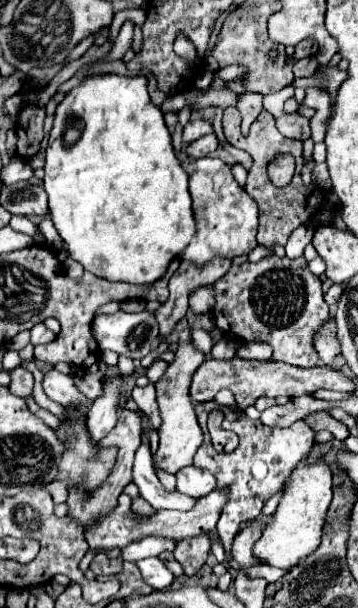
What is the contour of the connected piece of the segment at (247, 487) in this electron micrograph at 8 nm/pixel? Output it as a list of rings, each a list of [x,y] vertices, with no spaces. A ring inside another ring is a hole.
[[[213,401],[211,403],[199,403],[195,407],[195,413],[197,413],[199,425],[201,425],[203,433],[205,433],[205,441],[199,447],[199,451],[195,453],[193,465],[213,473],[215,479],[217,479],[217,485],[227,487],[231,491],[231,497],[229,497],[227,505],[223,507],[223,513],[221,513],[219,523],[217,523],[217,533],[219,533],[219,537],[223,541],[225,557],[227,557],[227,563],[229,563],[229,559],[231,559],[231,543],[233,543],[233,537],[239,531],[239,525],[243,521],[253,521],[261,513],[267,499],[271,495],[275,495],[285,485],[285,481],[289,479],[289,475],[293,473],[297,463],[311,451],[311,447],[315,443],[315,437],[317,437],[317,431],[313,431],[305,421],[297,421],[287,429],[267,427],[263,423],[253,423],[243,413],[241,407],[217,405]],[[207,409],[221,409],[225,413],[225,427],[239,435],[239,447],[231,455],[221,455],[221,453],[217,453],[213,449],[207,428],[209,415]]]

